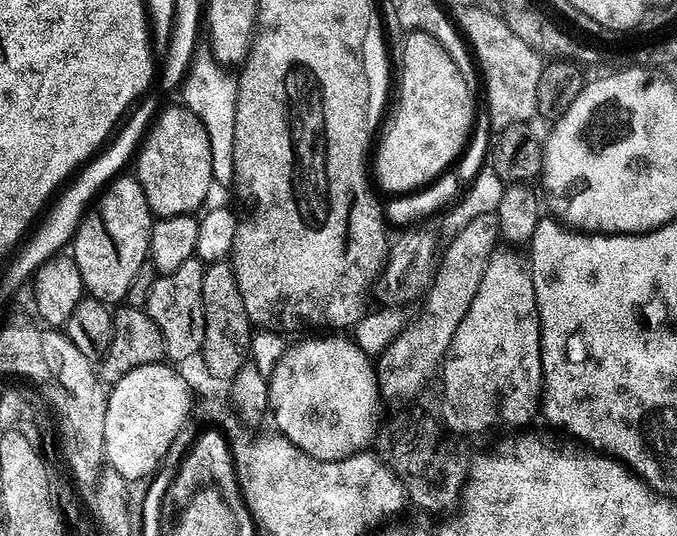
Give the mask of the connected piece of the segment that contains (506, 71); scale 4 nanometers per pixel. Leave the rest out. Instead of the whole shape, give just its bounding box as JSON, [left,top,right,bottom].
[454,4,545,130]

